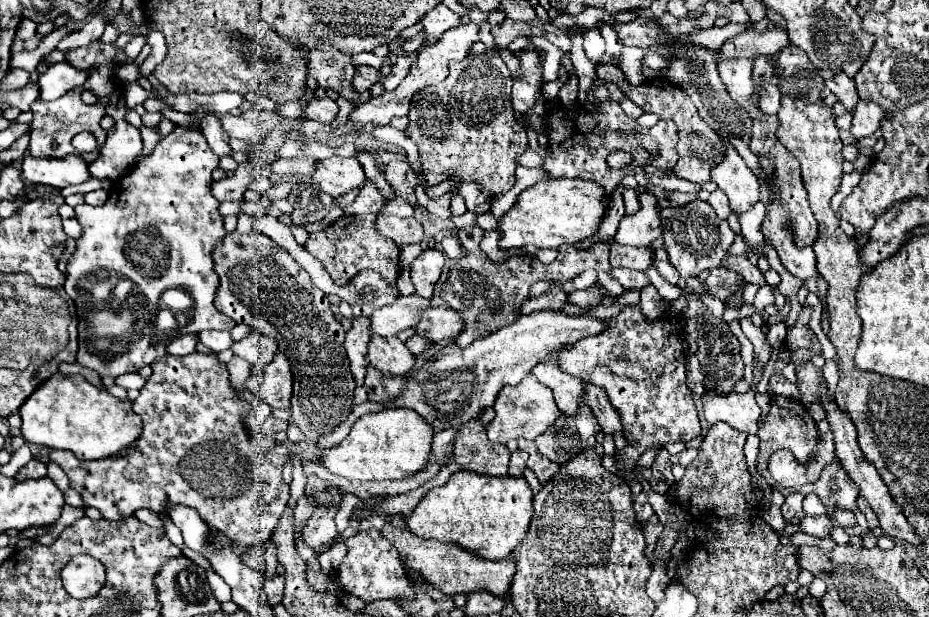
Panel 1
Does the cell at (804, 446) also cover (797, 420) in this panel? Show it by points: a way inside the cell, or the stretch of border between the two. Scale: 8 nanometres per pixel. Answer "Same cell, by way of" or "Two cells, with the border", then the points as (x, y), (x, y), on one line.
Same cell, by way of (799, 433)

